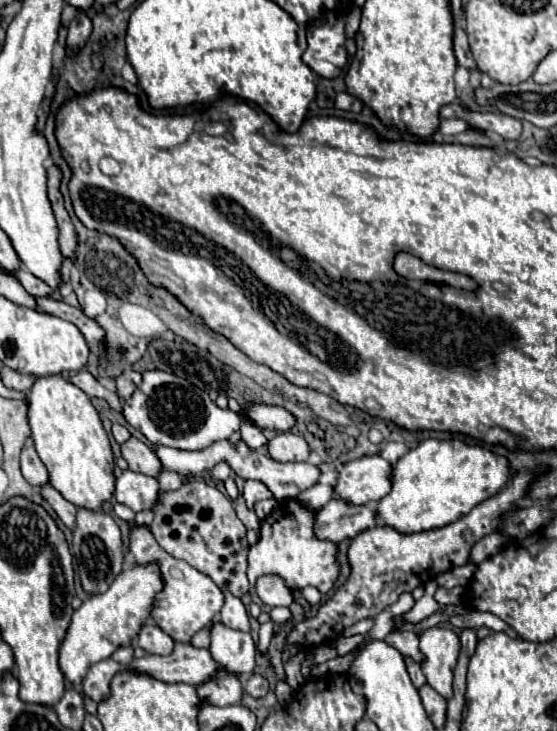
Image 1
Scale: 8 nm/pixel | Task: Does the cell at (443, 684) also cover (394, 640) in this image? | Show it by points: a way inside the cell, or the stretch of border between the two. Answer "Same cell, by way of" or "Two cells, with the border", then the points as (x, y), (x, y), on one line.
Two cells, with the border (419, 634), (420, 651), (422, 651), (422, 653), (426, 656), (426, 660), (424, 661), (424, 663), (422, 663), (421, 666)

